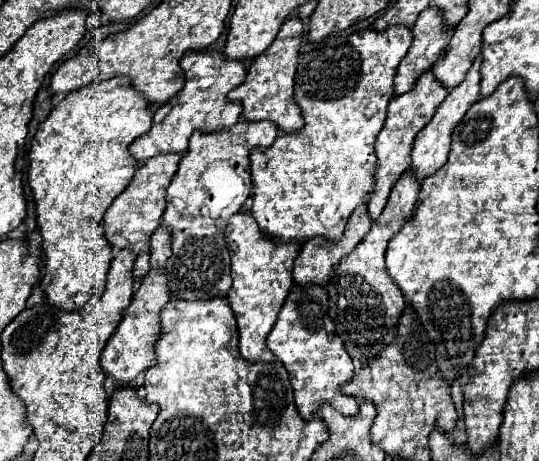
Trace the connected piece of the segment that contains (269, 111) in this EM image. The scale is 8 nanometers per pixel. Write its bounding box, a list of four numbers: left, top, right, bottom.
[227,17,303,133]

